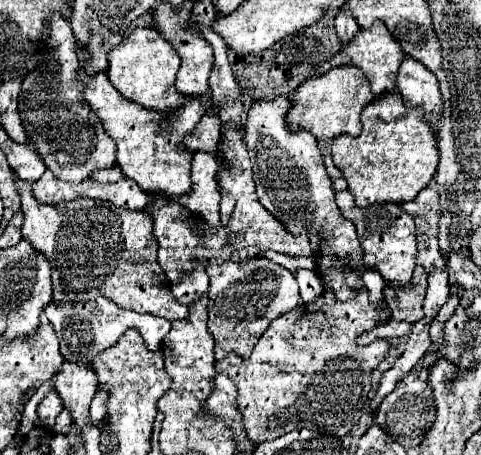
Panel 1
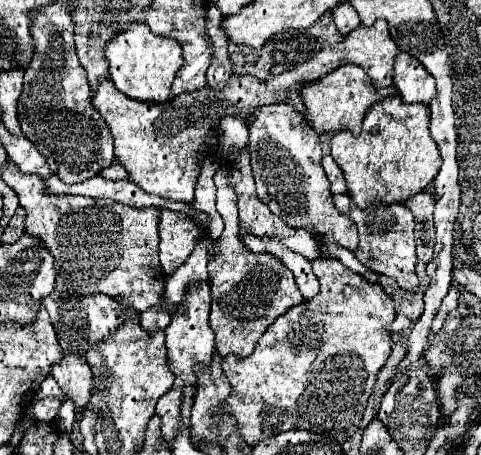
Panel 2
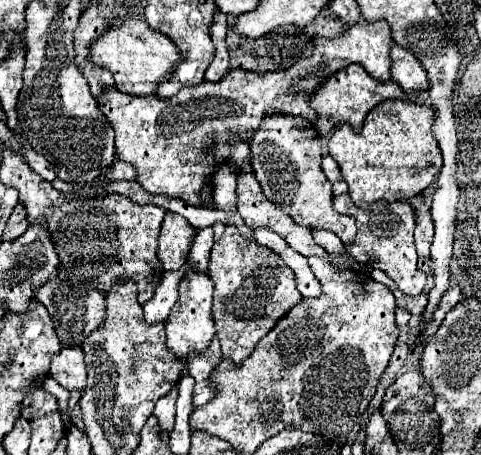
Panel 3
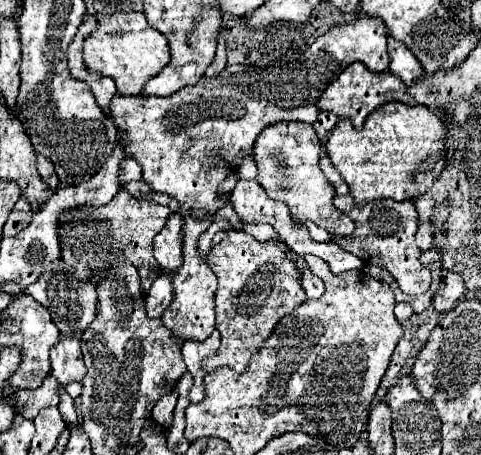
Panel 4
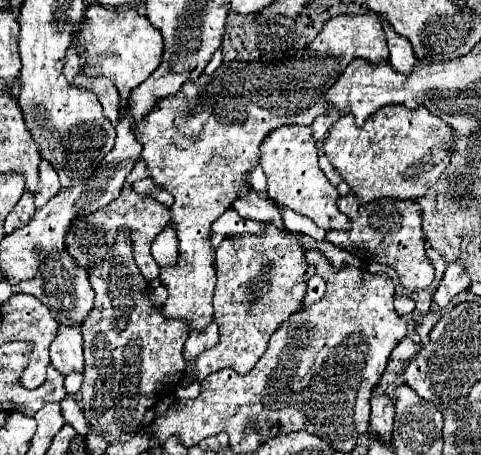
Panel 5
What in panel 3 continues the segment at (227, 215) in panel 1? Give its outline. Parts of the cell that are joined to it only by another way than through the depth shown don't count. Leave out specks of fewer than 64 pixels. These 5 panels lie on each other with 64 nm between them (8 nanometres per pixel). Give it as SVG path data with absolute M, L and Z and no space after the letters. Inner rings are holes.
M226 226L222 238L212 246L208 274L216 284L212 314L216 322L216 334L222 344L222 360L230 360L232 364L242 364L254 352L256 344L272 330L272 326L302 300L302 294L296 288L296 276L286 266L282 256L266 246L256 244L254 240L244 238L234 226Z

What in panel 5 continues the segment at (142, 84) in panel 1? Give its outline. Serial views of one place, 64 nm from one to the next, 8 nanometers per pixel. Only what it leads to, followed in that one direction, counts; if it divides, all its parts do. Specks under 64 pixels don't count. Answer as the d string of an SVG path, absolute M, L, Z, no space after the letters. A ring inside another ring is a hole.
M100 4L88 6L72 44L76 46L80 60L84 60L84 76L110 78L116 84L122 100L126 100L130 92L158 68L162 56L162 36L146 16L138 14L136 10L108 10Z

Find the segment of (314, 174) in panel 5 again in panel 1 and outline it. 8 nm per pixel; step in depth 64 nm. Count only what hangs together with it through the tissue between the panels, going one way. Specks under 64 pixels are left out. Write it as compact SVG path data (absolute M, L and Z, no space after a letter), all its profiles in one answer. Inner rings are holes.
M276 96L274 100L258 100L248 110L244 142L248 146L254 168L258 200L274 218L286 226L288 232L306 234L310 238L318 266L316 274L326 282L326 286L332 288L338 300L348 300L354 296L354 290L346 286L342 268L352 262L362 268L362 248L356 238L356 228L354 222L340 214L334 202L332 182L322 164L316 136L306 130L288 128L286 114L290 108L292 104L288 96Z

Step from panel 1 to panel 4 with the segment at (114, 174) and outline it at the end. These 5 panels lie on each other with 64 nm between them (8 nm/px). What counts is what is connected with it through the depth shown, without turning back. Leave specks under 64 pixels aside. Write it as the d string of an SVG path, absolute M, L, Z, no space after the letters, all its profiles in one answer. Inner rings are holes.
M128 158L124 160L122 164L122 176L120 176L120 182L122 184L128 184L132 180L142 180L142 166L134 160L134 158Z

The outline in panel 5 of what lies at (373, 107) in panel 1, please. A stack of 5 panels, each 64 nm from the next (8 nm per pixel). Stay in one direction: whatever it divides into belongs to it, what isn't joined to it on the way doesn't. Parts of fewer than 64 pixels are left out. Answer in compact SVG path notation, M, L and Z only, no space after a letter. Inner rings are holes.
M384 106L374 112L362 128L354 124L352 114L344 114L328 132L324 152L332 166L360 198L360 204L376 198L420 198L446 170L454 152L454 130L428 108L408 110L402 106Z

